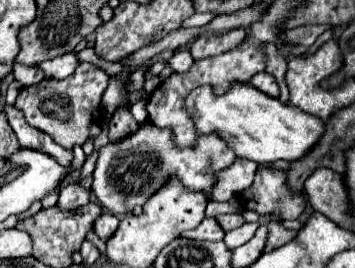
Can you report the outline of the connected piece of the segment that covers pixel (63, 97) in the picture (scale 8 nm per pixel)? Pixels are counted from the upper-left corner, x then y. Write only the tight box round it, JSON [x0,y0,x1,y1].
[16,61,110,149]

